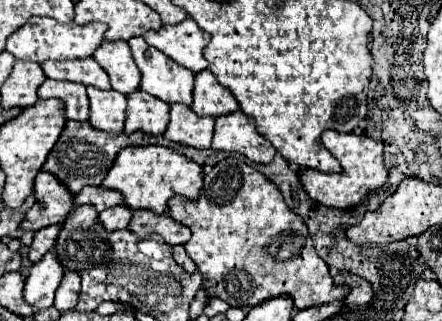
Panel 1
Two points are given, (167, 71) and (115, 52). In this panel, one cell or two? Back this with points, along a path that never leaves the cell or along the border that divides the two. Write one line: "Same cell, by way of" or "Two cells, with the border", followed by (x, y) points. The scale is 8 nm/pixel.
Two cells, with the border (128, 42), (134, 61), (136, 62), (137, 68), (139, 69), (139, 74), (141, 76), (139, 90)

